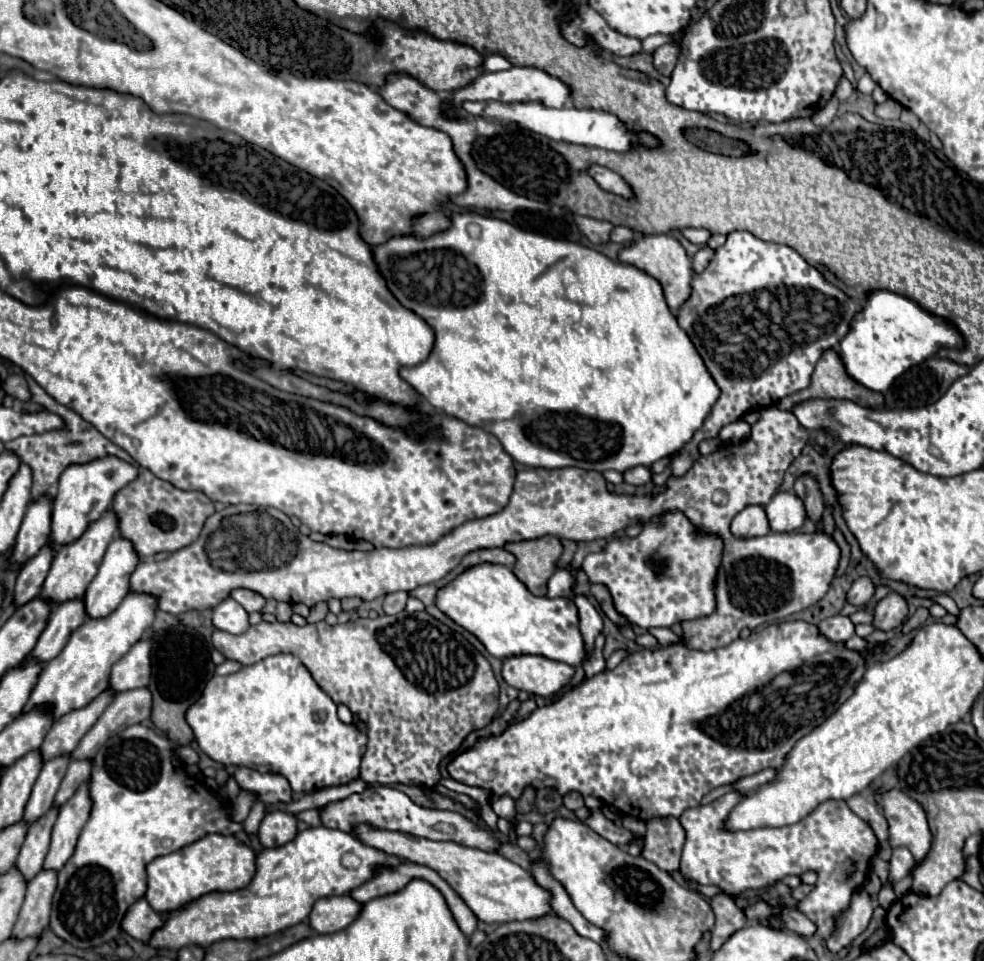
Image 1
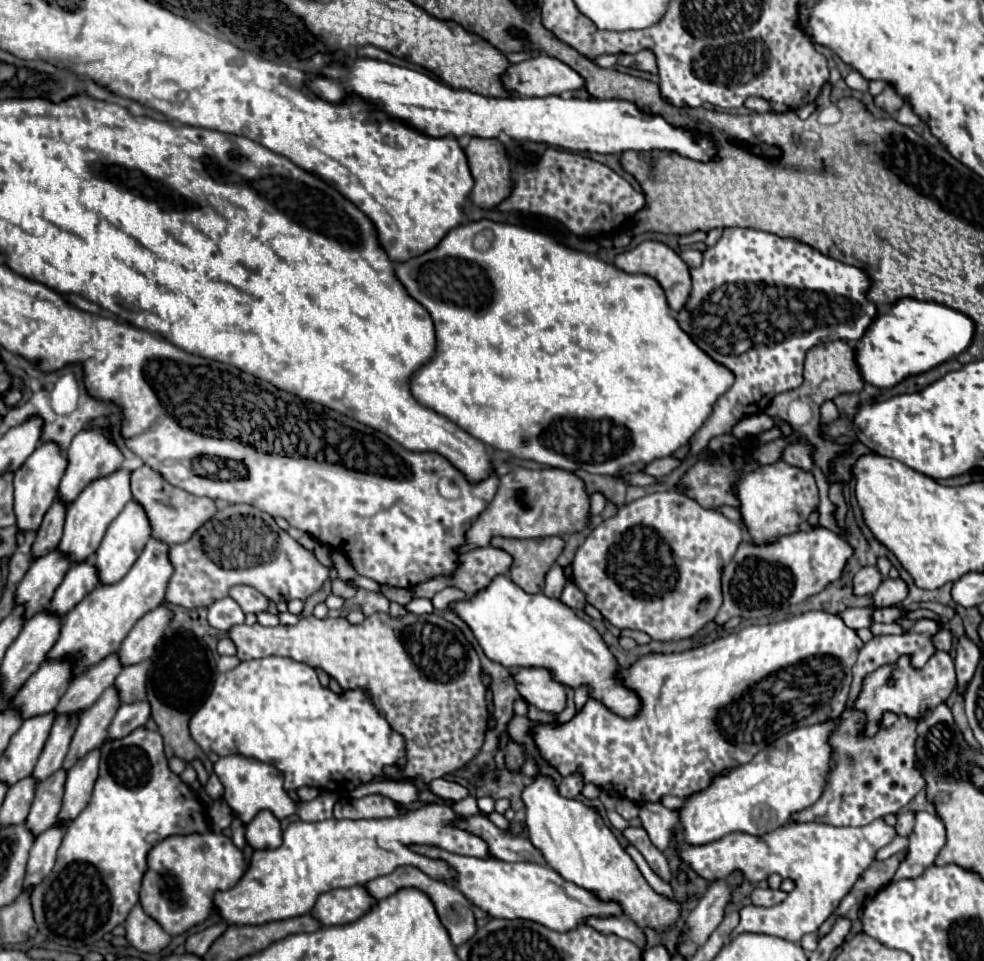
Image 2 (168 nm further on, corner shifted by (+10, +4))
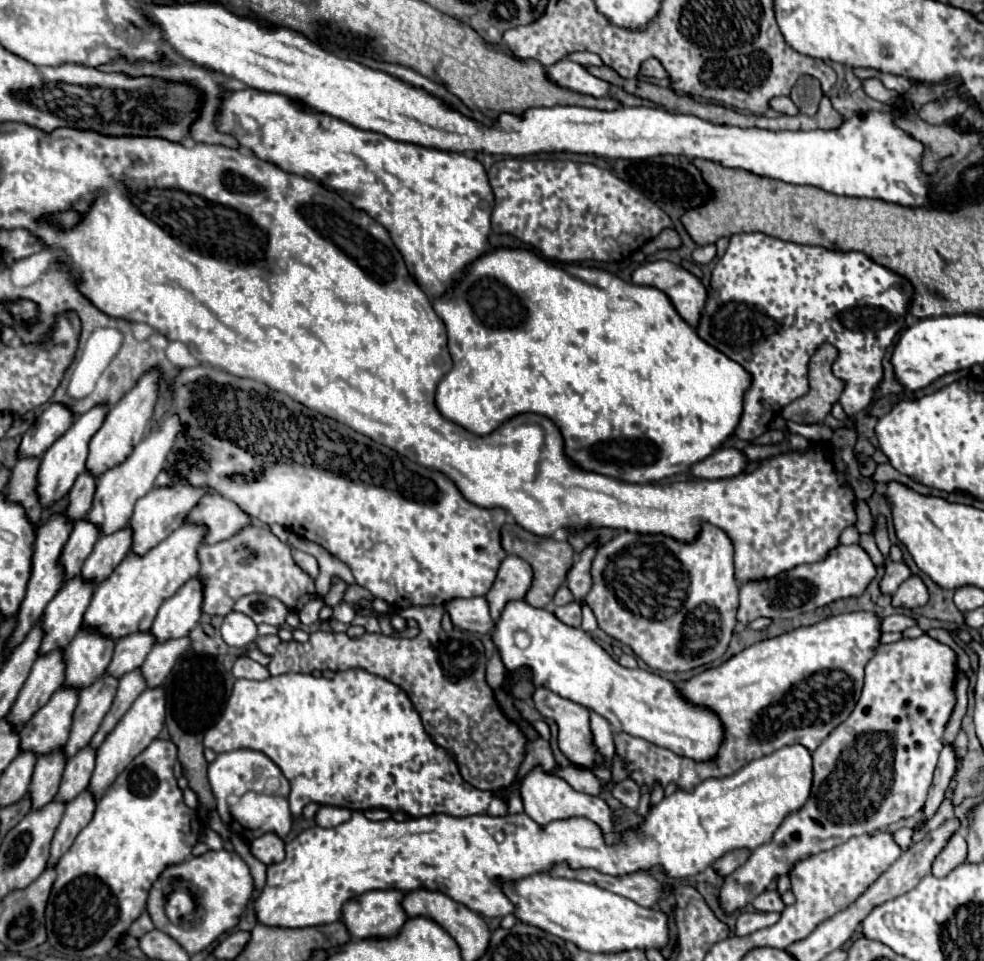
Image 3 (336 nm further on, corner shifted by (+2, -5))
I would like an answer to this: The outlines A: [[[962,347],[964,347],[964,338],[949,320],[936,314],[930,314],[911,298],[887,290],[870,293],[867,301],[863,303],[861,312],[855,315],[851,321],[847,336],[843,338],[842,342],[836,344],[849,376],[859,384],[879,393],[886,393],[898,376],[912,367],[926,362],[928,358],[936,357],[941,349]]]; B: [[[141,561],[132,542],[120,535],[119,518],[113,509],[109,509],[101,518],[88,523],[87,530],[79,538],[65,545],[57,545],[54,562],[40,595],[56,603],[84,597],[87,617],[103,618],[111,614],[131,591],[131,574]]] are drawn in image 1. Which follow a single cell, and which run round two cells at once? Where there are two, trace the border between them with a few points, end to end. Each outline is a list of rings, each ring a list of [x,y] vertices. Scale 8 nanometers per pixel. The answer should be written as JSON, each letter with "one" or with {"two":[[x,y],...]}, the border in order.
{"A":"one","B":{"two":[[119,535],[117,534],[108,543],[96,574],[84,591],[84,596]]}}

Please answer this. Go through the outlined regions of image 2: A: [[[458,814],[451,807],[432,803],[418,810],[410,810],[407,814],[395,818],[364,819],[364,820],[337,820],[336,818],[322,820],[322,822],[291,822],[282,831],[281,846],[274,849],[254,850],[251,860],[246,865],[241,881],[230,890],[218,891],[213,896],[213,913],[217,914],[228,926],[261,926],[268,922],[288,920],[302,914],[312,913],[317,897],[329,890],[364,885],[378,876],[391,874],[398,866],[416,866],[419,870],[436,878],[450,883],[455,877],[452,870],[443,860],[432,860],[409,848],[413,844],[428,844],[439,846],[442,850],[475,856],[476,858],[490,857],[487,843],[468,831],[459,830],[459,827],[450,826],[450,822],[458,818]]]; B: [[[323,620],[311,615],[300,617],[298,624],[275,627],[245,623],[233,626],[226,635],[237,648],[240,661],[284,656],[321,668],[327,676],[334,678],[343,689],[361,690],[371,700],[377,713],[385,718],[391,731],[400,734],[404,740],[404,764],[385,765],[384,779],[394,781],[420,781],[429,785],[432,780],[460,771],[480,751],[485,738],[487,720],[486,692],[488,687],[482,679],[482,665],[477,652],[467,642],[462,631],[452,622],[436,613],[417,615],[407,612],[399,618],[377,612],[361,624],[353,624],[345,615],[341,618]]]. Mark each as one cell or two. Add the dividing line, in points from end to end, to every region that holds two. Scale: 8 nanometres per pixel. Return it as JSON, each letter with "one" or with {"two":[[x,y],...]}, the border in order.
{"A":"one","B":"one"}

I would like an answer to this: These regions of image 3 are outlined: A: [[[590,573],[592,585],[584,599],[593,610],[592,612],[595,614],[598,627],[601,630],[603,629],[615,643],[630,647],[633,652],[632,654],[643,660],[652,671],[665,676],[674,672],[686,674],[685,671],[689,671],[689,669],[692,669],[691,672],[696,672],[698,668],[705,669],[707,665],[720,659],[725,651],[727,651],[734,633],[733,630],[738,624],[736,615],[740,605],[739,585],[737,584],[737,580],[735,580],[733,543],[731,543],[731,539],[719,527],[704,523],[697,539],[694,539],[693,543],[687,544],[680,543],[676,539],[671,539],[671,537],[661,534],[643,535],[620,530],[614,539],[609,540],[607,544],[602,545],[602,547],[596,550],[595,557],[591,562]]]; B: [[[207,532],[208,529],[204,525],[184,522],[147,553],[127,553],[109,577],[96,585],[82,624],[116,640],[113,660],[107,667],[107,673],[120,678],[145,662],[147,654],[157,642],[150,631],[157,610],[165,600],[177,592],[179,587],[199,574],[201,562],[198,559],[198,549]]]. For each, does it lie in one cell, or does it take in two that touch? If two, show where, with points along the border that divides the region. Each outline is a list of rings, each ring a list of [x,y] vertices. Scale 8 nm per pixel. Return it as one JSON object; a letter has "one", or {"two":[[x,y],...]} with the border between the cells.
{"A":"one","B":{"two":[[149,630],[136,630],[116,640]]}}

